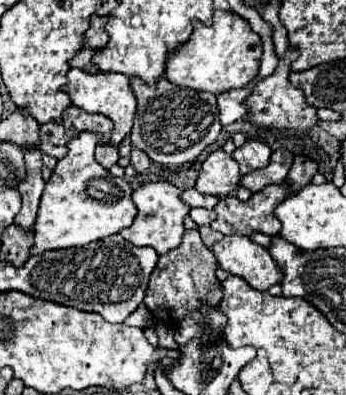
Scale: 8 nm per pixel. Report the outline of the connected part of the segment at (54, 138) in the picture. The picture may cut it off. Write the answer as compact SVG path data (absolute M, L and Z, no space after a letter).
M56 122L42 124L40 126L40 150L60 160L66 154L66 144L76 134L78 134L76 130L66 130L62 124L56 124Z

